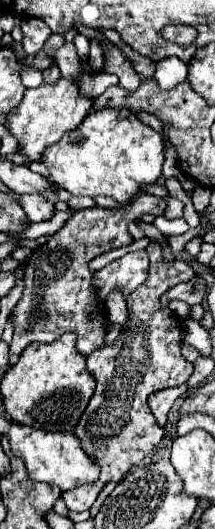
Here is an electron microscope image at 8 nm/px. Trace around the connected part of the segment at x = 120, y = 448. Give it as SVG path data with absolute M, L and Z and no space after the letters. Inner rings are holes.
M154 240L146 248L146 252L150 256L150 274L148 280L126 298L128 300L126 326L112 344L94 350L86 360L88 370L96 378L96 392L74 432L82 440L86 454L102 468L102 474L96 482L78 486L62 494L68 510L76 512L90 510L90 506L94 504L106 482L120 482L122 476L132 466L136 466L146 454L154 450L154 446L162 440L164 430L162 426L158 426L158 422L150 412L148 396L162 388L182 384L192 374L192 364L184 360L180 354L182 328L178 316L166 310L160 304L160 298L170 288L181 282L188 282L196 274L181 260L175 259L166 264L162 256L162 246Z

